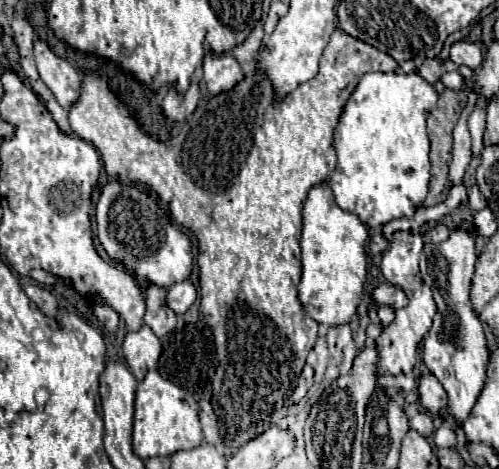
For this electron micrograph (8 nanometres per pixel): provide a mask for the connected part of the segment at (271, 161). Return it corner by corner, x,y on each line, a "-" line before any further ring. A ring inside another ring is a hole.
336,28
320,58
320,72
310,82
300,84
294,92
276,102
268,74
256,68
252,78
246,76
232,90
210,96
204,114
194,112
190,118
192,124
186,120
184,128
174,138
174,146
170,142
170,148
166,148
166,142
142,130
130,108
110,90
106,78
96,72
84,72
82,76
80,98
68,110
74,134
96,146
112,178
124,180
128,176
134,182
150,186
172,218
194,230
198,238
200,314
212,328
218,356
210,404
222,426
224,444
230,448
242,446
242,442
278,424
286,412
288,398
314,344
306,333
306,324
310,319
317,324
312,318
306,318
308,315
302,310
296,294
296,284
302,276
302,254
298,244
302,232
302,206
308,190
326,182
336,166
332,130
358,80
366,72
394,72
396,68
398,64
392,56
-
302,336
308,336
306,346
300,342

